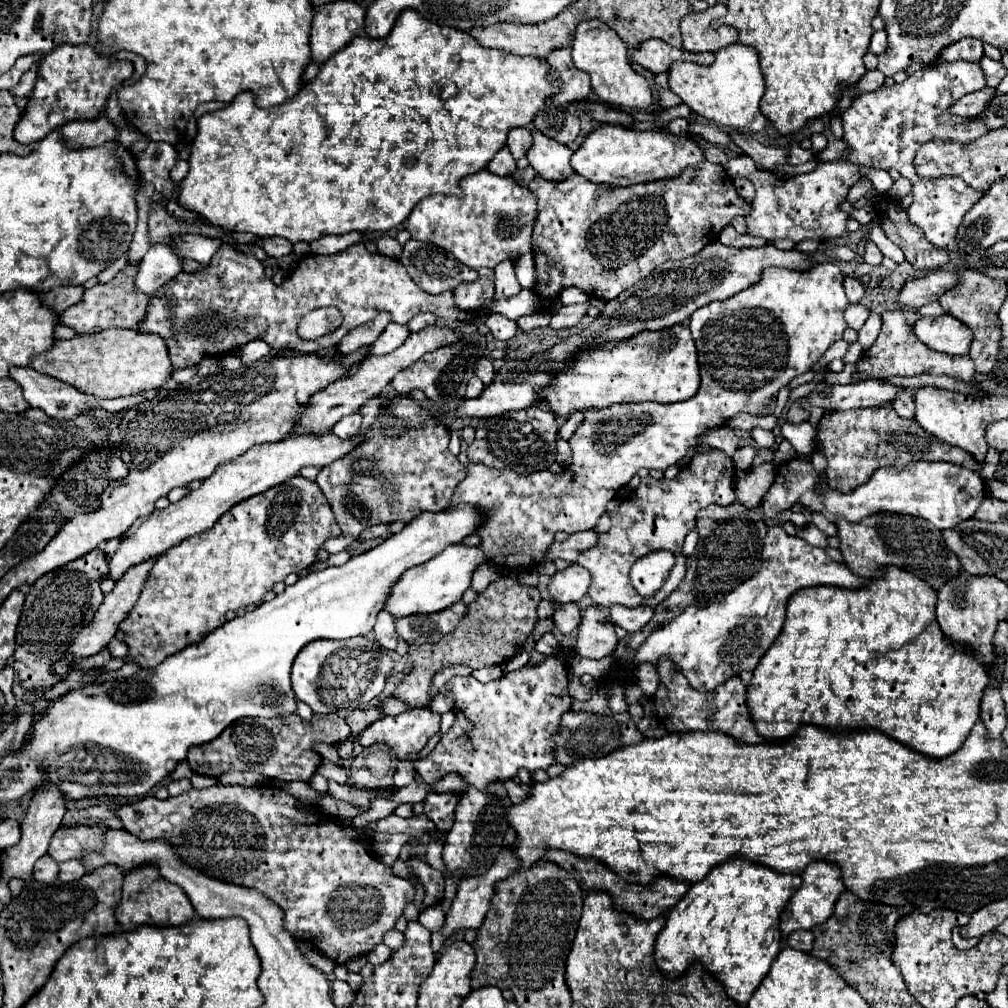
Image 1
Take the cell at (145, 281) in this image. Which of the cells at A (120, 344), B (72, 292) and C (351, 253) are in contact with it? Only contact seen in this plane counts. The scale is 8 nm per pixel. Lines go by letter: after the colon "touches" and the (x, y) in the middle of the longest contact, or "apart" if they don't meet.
A: apart
B: apart
C: touches (166, 283)

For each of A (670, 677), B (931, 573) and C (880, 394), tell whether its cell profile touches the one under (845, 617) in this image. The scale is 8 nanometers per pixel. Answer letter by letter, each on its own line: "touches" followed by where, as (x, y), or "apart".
A: touches (751, 717)
B: touches (909, 573)
C: apart

